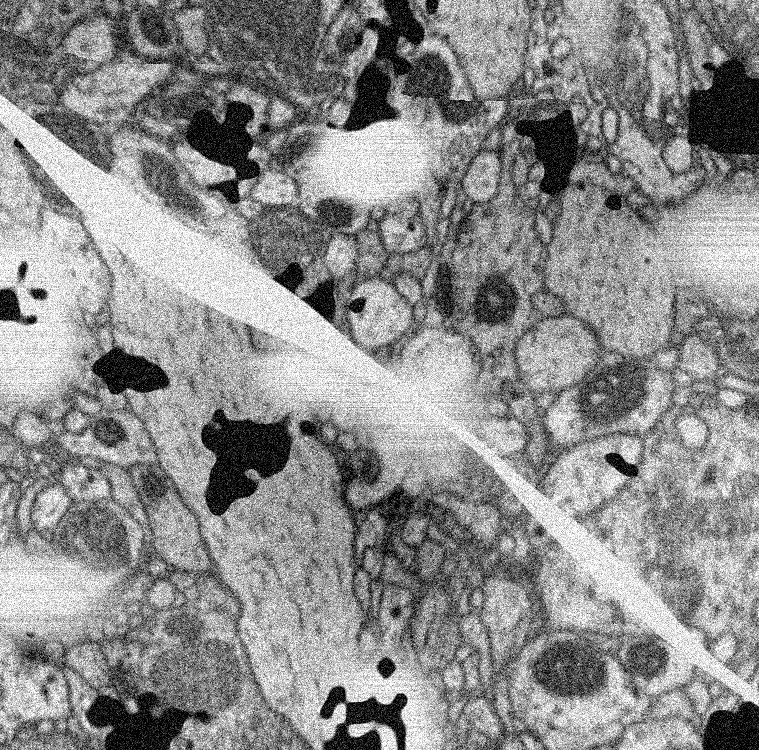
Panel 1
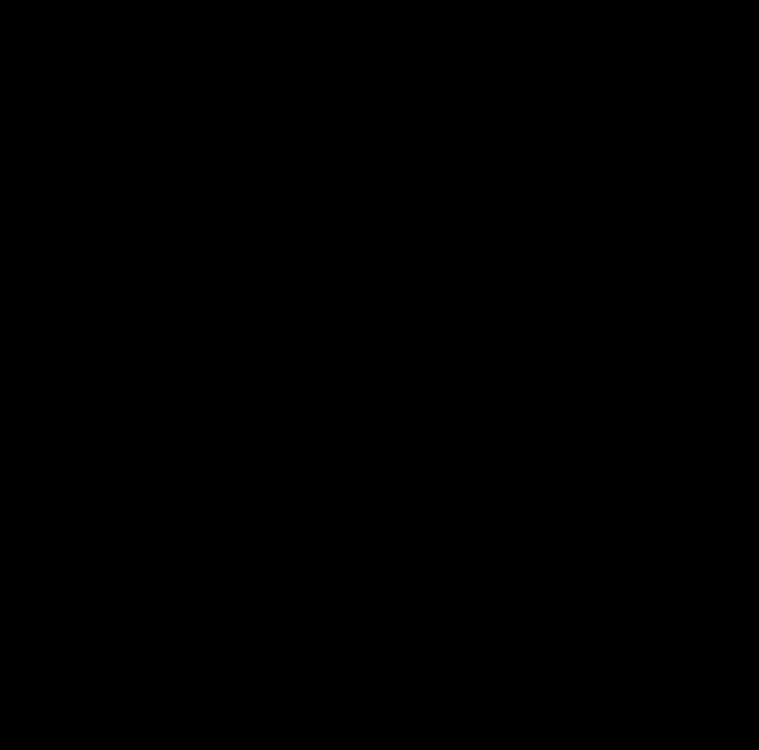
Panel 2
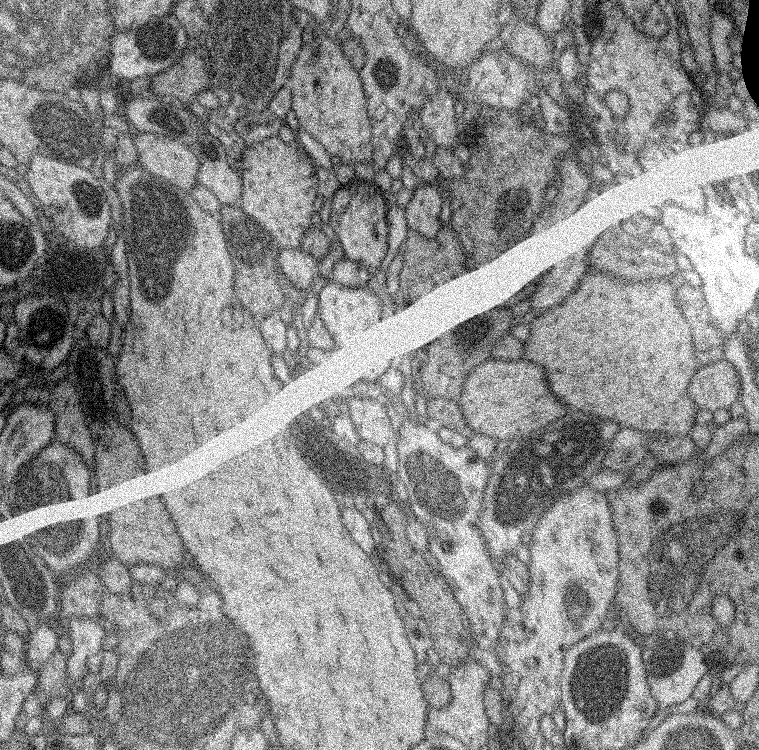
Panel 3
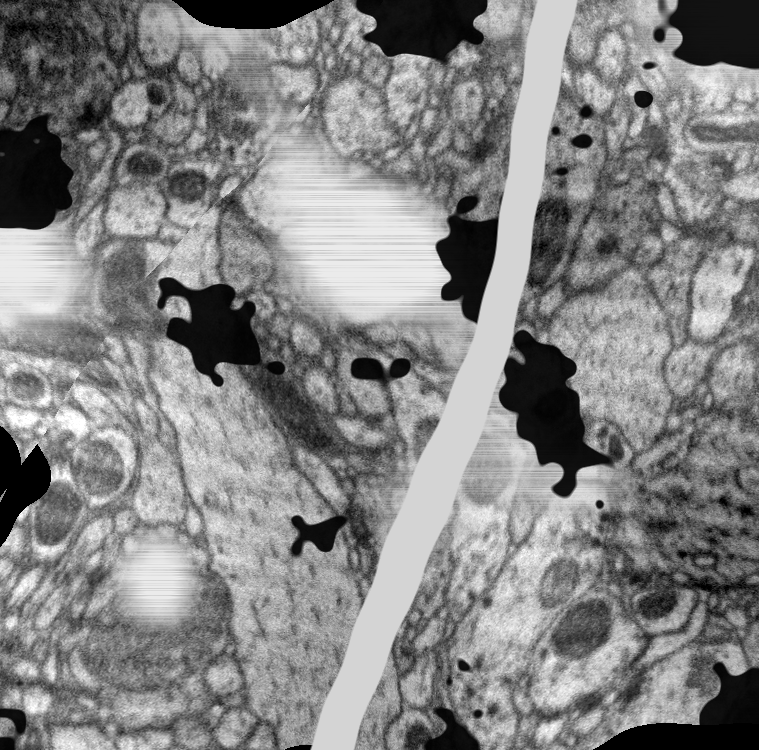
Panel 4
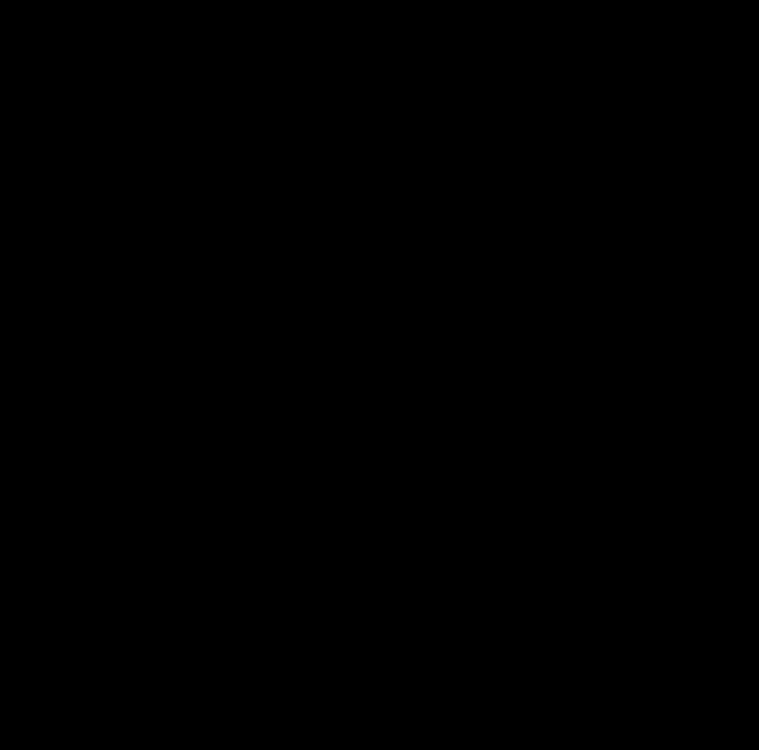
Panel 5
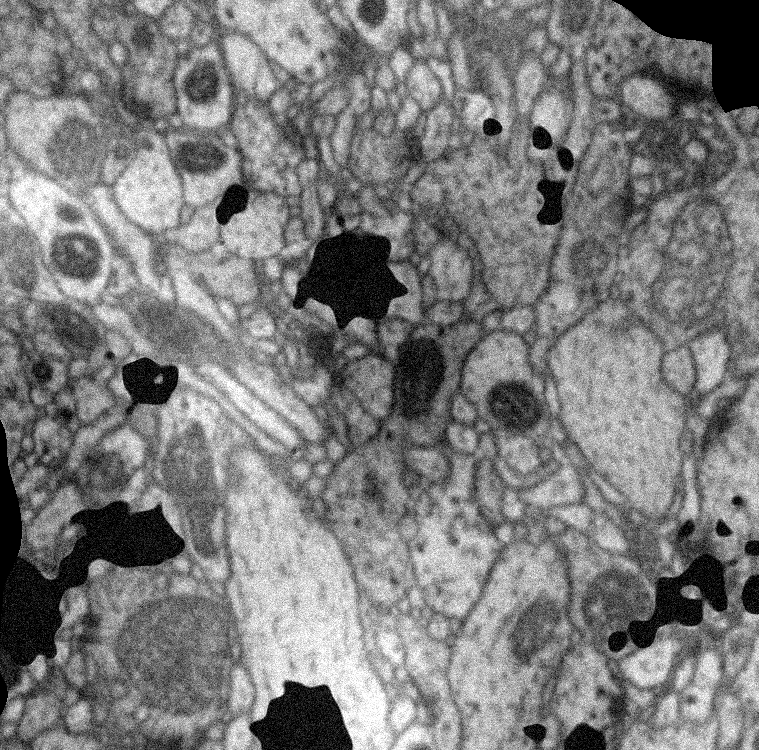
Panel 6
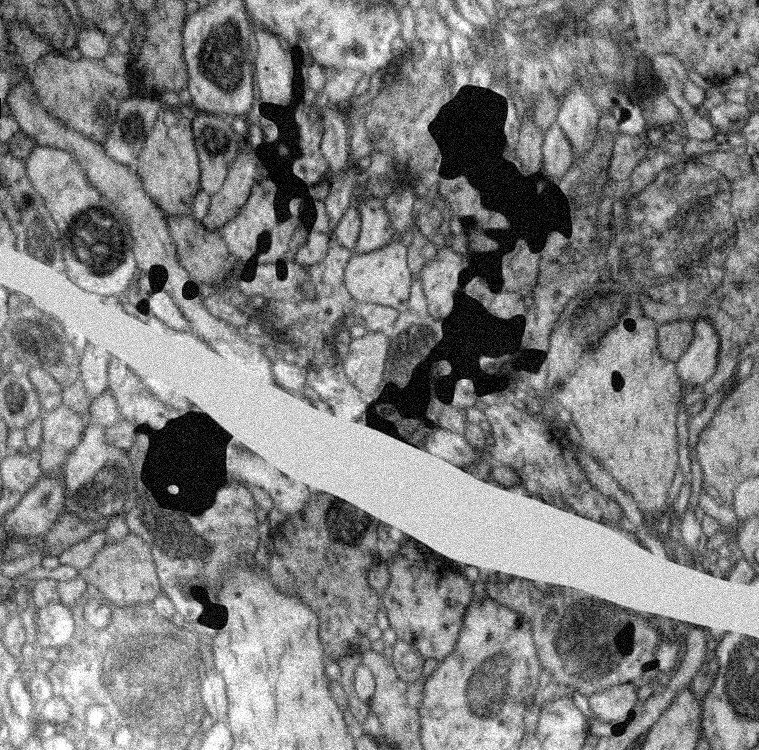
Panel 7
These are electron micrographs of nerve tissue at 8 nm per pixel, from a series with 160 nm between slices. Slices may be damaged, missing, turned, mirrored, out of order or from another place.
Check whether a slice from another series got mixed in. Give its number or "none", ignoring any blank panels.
none

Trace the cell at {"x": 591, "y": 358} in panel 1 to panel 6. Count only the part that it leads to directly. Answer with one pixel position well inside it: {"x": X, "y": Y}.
{"x": 507, "y": 393}

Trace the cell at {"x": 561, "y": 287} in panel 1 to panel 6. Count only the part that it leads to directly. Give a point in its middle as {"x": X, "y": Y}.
{"x": 628, "y": 421}

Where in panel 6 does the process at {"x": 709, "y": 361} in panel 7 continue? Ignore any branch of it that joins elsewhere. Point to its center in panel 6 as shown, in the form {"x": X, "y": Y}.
{"x": 711, "y": 353}

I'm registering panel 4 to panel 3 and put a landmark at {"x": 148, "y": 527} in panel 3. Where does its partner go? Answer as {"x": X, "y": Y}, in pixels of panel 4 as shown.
{"x": 171, "y": 491}

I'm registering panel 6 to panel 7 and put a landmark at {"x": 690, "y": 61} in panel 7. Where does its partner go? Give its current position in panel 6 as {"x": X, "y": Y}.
{"x": 673, "y": 79}

